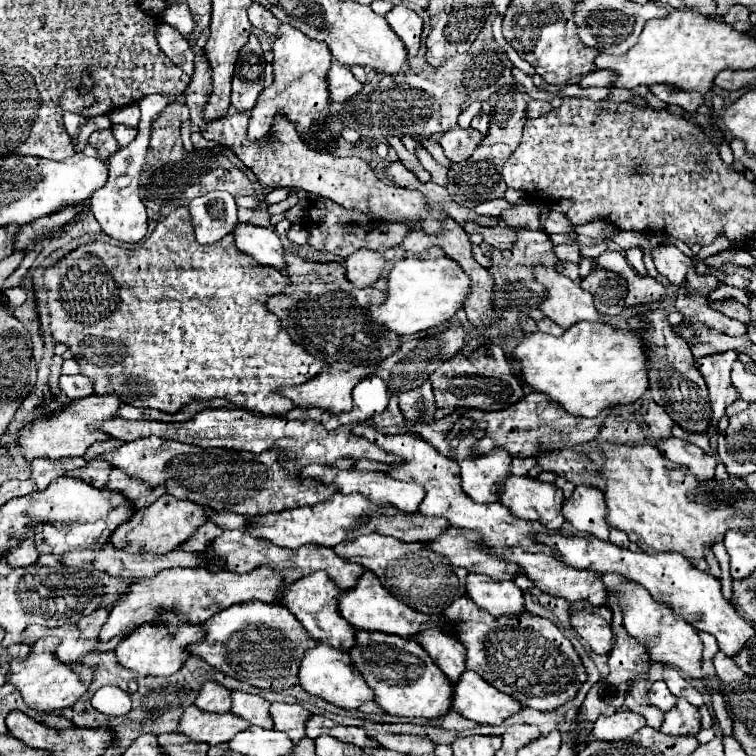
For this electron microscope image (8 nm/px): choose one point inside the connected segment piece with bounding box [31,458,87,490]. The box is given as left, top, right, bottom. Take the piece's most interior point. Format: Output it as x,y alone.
43,471

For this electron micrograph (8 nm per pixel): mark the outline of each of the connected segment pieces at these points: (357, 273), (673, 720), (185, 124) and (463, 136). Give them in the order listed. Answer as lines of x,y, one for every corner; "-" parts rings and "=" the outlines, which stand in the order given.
359,250
345,260
347,280
359,288
367,288
377,282
385,270
385,258
373,250
=
677,698
677,706
665,712
665,722
661,726
663,734
671,736
689,736
701,730
701,716
695,706
691,706
685,698
=
189,118
181,121
181,126
180,126
181,139
182,139
184,148
188,152
193,152
195,150
190,139
192,134
191,128
192,128
192,123
=
455,126
441,136
439,144
443,146
445,156
451,162
463,162
473,154
473,150
479,146
479,142
483,142
483,138
485,136
473,128

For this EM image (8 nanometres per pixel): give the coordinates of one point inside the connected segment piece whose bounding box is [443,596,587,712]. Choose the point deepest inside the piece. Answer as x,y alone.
540,668

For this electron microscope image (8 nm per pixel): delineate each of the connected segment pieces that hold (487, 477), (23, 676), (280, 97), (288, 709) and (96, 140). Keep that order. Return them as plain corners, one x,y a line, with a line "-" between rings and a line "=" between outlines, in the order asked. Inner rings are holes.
467,436
457,448
455,462
461,466
463,492
475,502
497,502
505,478
511,476
511,454
495,448
485,456
467,456
465,452
475,442
473,436
=
41,638
33,646
27,660
21,662
21,668
15,668
7,676
7,682
11,682
23,694
25,702
31,708
41,710
43,714
73,706
87,692
87,688
93,682
91,666
81,666
81,662
75,662
75,670
73,670
71,664
59,662
59,658
55,658
55,646
59,646
59,642
55,642
55,638
=
283,24
279,32
281,32
281,36
273,44
275,80
269,88
265,88
259,94
257,104
251,110
247,138
253,142
269,138
273,118
277,114
281,114
293,126
297,126
297,132
307,146
313,146
313,150
333,152
337,148
337,138
333,134
317,134
317,132
325,130
323,124
329,114
331,98
329,98
329,90
327,90
327,66
331,66
333,56
325,44
317,44
315,40
307,38
303,32
295,30
289,24
=
271,704
271,718
275,722
275,730
285,732
293,744
297,744
305,736
305,722
311,712
301,704
=
112,129
100,130
92,133
89,138
89,144
97,148
97,156
105,158
105,162
109,162
109,156
119,150
121,146
117,144
115,136
113,136

